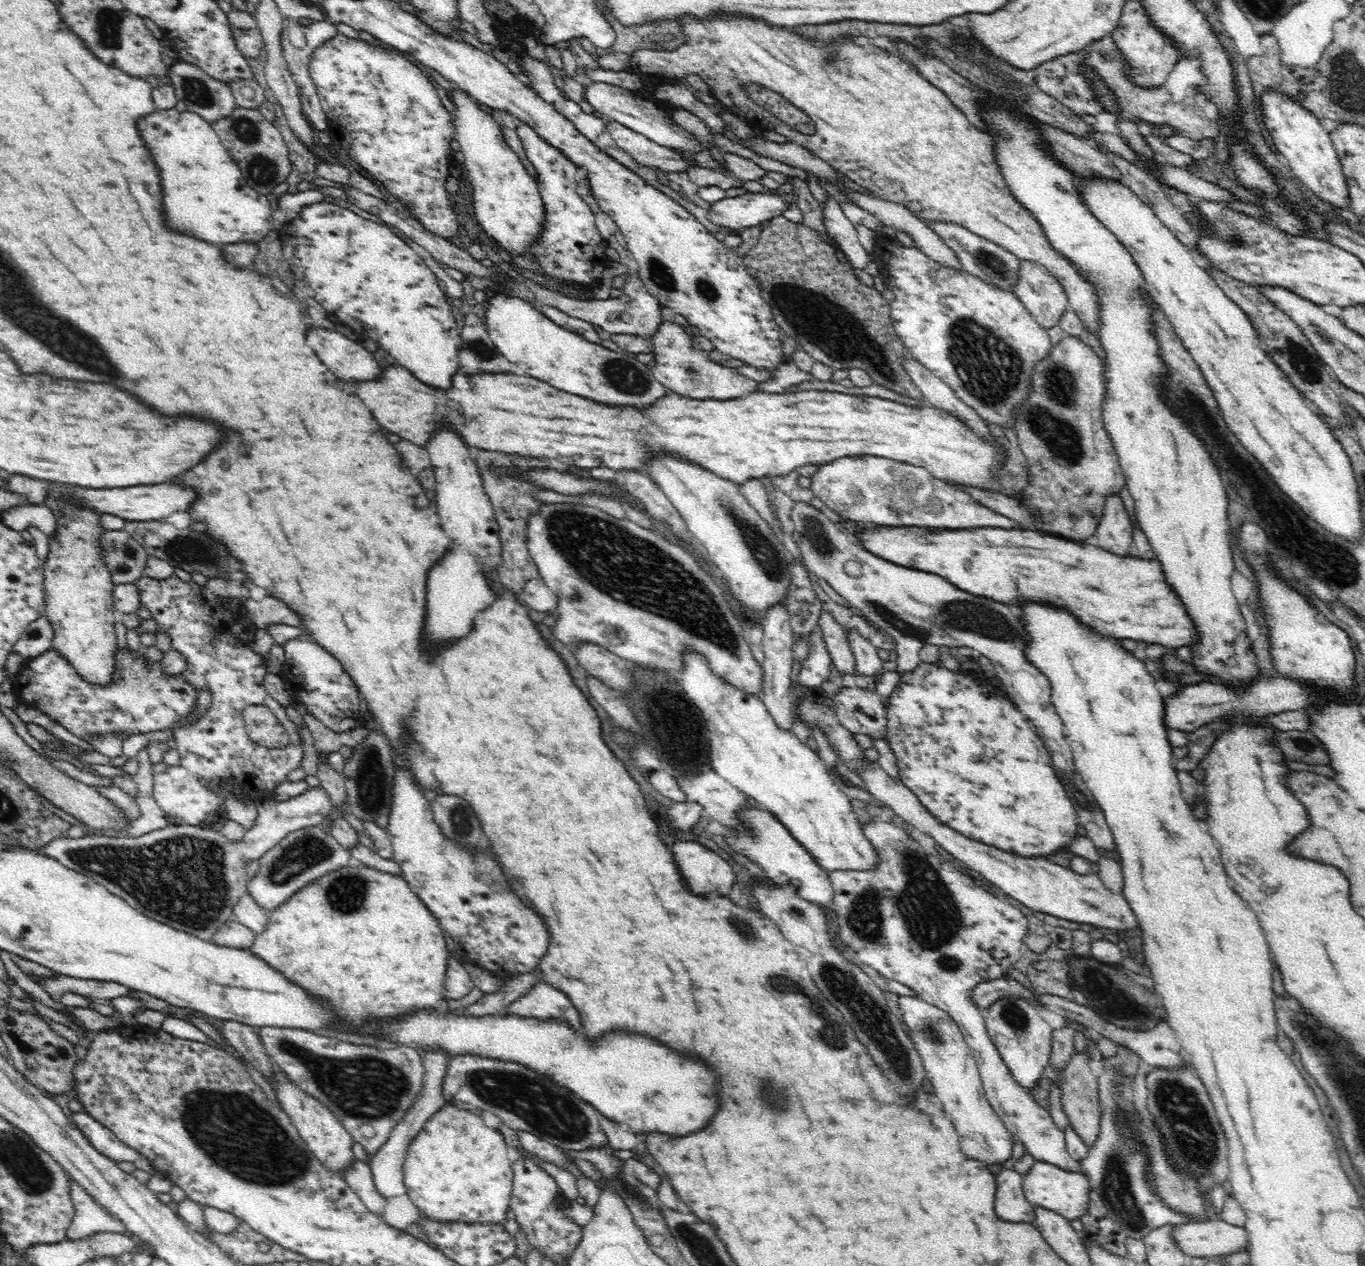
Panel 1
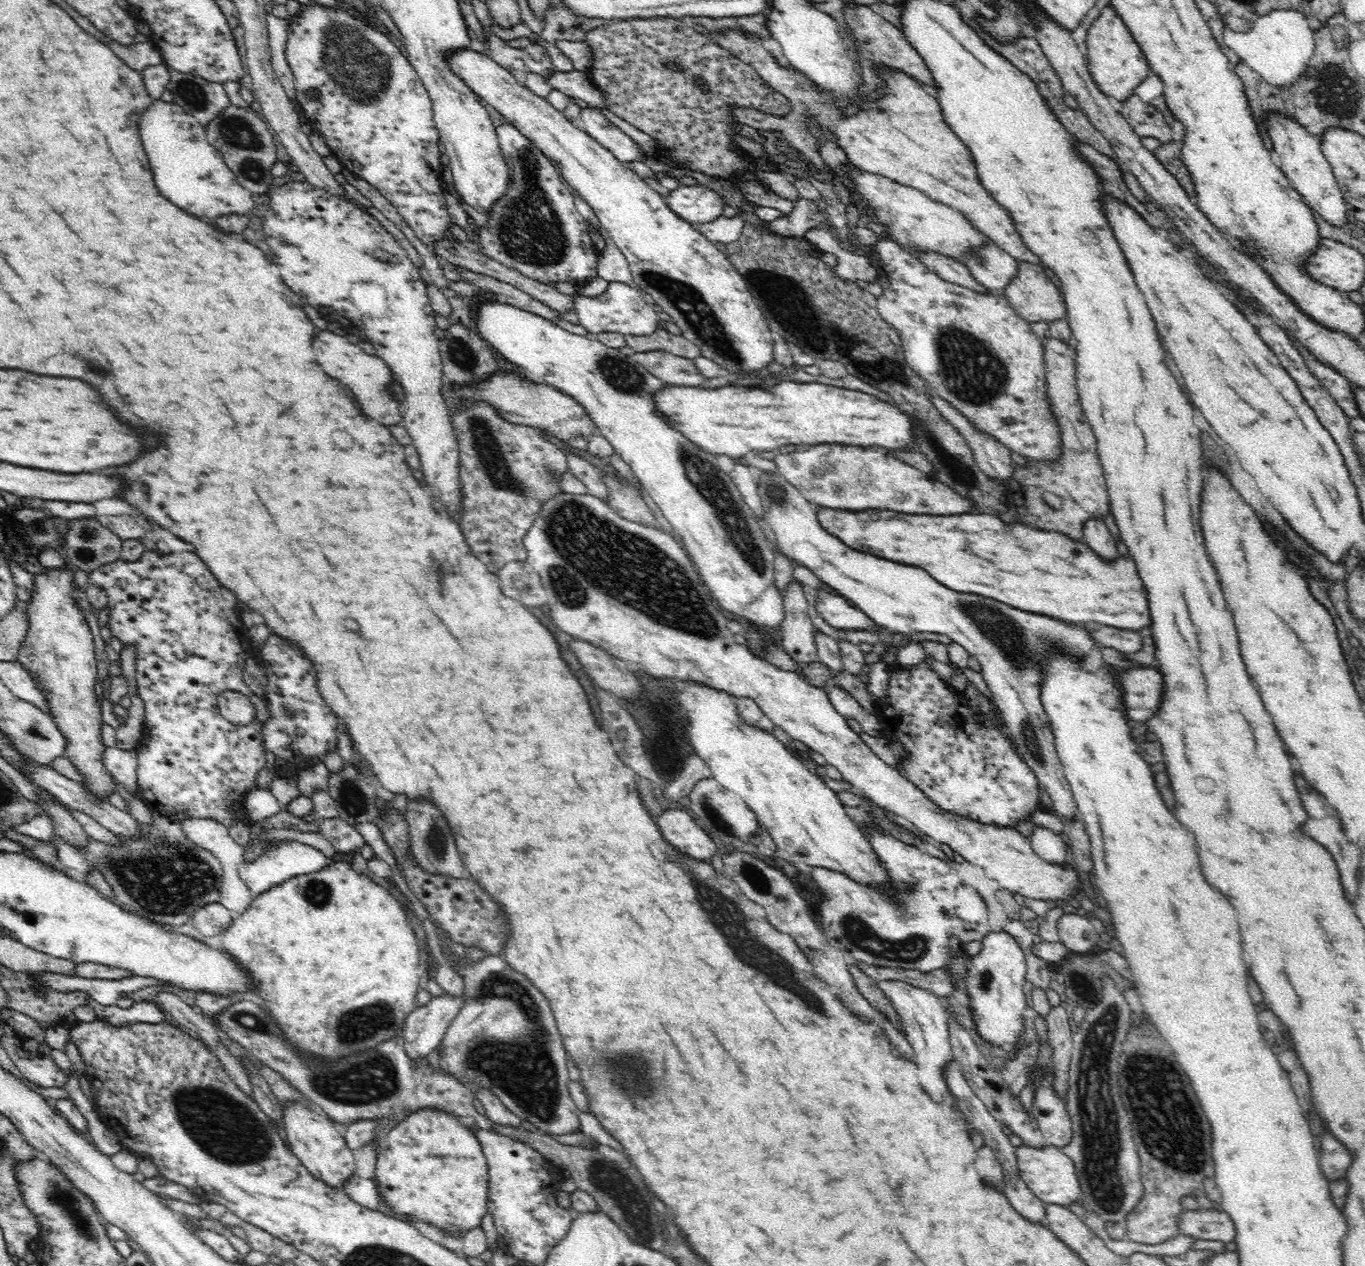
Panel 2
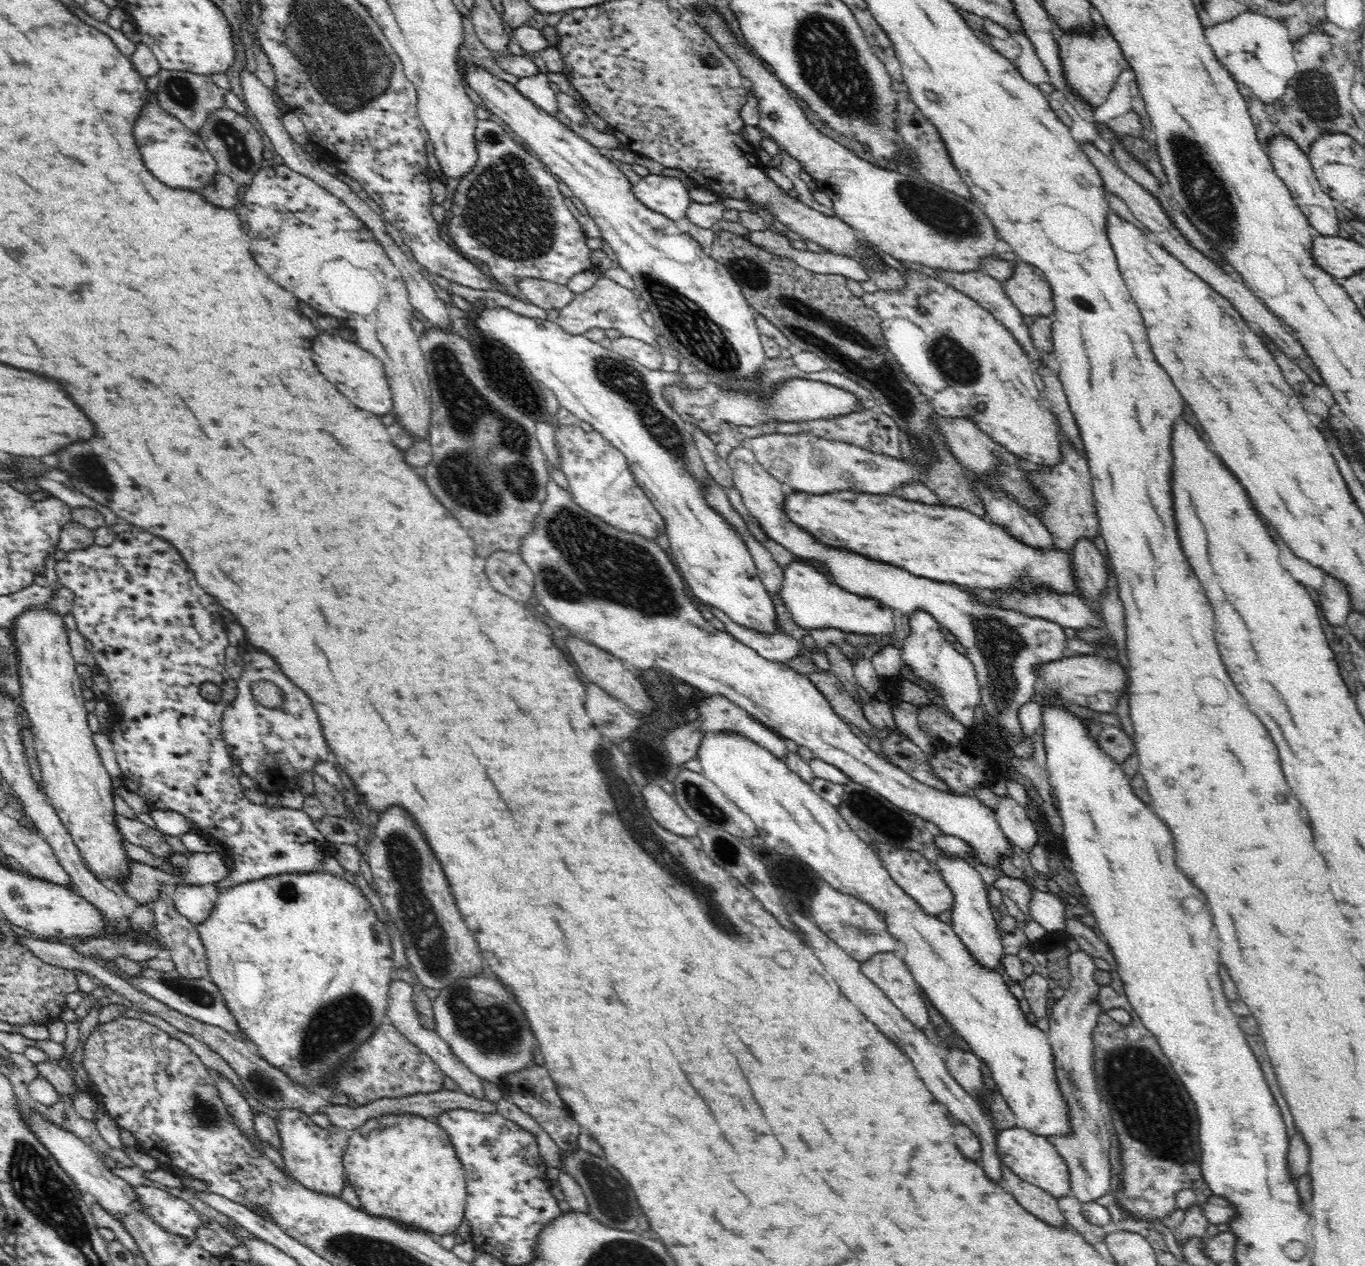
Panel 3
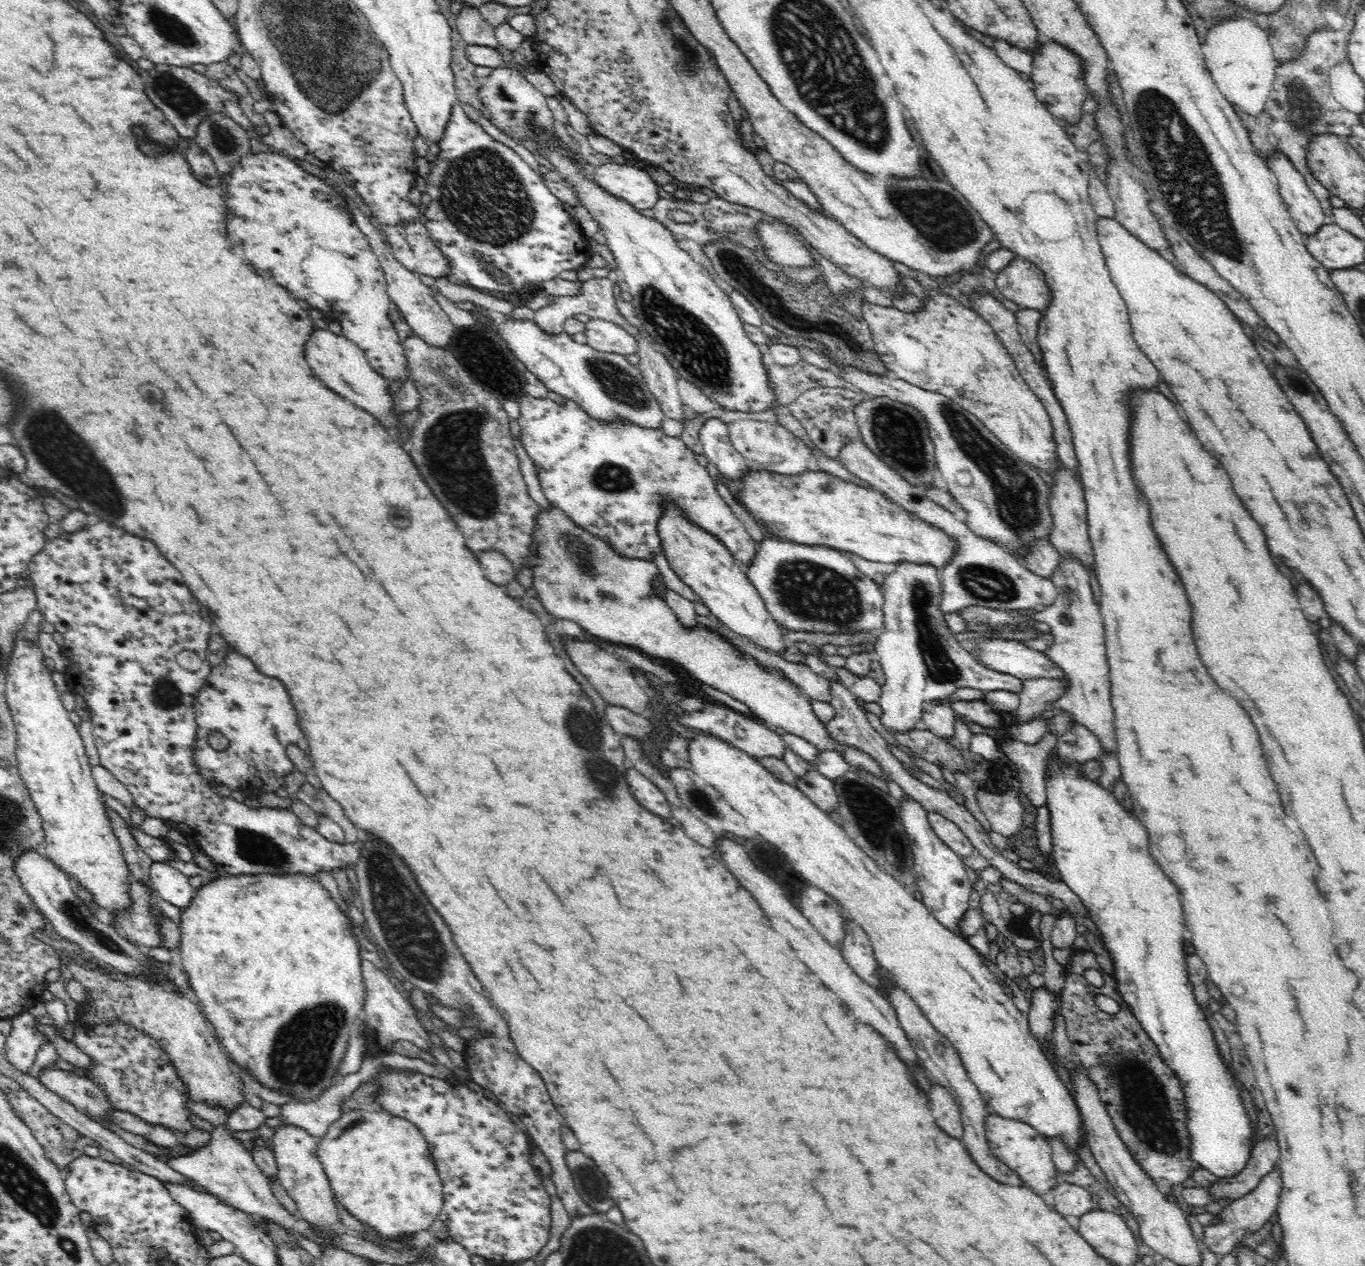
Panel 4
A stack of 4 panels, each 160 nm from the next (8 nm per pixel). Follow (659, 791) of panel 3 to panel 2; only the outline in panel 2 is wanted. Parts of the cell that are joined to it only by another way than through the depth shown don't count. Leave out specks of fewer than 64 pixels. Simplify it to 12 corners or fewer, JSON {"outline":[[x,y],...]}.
{"outline":[[666,810],[655,822],[670,844],[711,864],[712,837],[686,811]]}

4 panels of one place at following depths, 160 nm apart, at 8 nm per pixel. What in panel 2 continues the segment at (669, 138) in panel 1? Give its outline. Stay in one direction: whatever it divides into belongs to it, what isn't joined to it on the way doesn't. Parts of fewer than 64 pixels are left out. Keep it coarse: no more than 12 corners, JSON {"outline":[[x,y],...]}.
{"outline":[[582,71],[558,72],[547,80],[593,109],[610,110],[601,91]]}

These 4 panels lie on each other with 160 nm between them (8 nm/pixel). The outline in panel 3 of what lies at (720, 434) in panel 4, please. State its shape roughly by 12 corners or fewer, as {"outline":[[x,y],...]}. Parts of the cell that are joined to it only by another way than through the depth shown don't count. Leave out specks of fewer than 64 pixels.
{"outline":[[752,451],[727,461],[768,538],[838,587],[966,648],[1000,742],[1035,757],[1019,713],[1064,626],[828,546],[786,515],[789,490]]}

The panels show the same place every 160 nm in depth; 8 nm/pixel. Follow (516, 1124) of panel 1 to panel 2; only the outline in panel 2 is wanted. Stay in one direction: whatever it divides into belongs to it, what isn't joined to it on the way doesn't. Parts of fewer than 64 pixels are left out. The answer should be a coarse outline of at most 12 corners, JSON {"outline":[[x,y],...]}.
{"outline":[[448,960],[467,1003],[443,1070],[547,1135],[583,1133],[544,994]]}

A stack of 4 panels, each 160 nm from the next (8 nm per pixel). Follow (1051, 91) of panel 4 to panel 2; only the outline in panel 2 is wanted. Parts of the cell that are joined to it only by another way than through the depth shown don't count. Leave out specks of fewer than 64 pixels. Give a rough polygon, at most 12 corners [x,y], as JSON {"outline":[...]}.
{"outline":[[1114,8],[1089,28],[1090,75],[1124,101],[1152,73]]}

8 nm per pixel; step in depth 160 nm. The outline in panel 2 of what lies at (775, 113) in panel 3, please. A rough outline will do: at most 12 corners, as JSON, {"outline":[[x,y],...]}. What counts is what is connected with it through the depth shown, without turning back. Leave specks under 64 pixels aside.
{"outline":[[854,171],[878,222],[903,248],[963,261],[990,243],[918,189]]}

